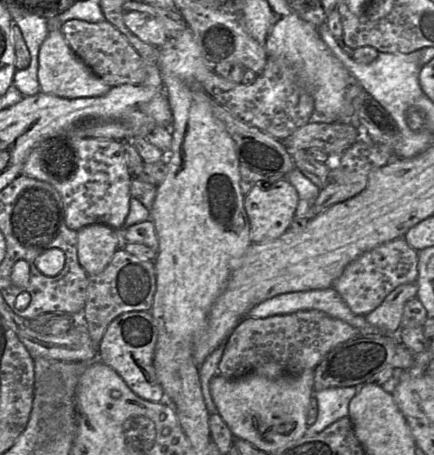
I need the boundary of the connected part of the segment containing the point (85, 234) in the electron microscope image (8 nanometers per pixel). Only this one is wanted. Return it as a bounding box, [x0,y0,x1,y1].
[77,224,119,277]

